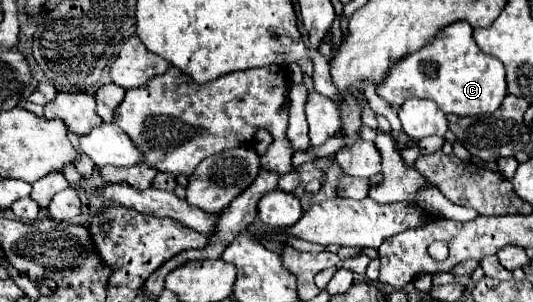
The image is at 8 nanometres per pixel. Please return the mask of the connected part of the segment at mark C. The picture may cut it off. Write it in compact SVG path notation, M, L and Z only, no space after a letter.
M456 21L444 27L430 45L408 53L394 63L386 81L378 85L376 91L398 107L414 97L432 99L442 113L454 113L458 117L492 113L502 105L508 93L504 65L500 59L480 51L472 39L472 27L466 21Z

